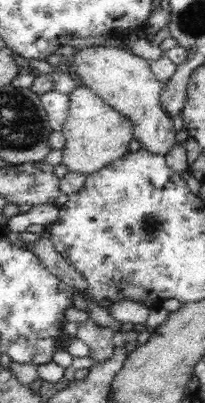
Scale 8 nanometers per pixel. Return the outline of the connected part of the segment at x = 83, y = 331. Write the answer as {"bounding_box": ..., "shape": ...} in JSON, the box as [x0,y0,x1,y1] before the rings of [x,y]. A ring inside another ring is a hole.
{"bounding_box":[76,319,114,364],"shape":[[[88,319],[78,324],[76,336],[91,348],[91,355],[88,357],[95,364],[113,356],[114,333],[109,327],[99,326],[95,321]]]}

